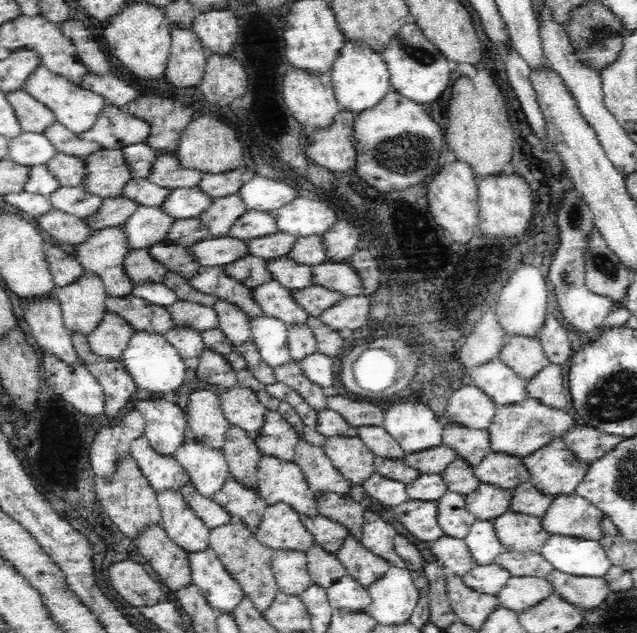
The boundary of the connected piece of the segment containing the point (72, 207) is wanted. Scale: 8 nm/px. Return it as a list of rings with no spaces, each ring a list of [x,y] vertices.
[[[59,186],[48,198],[53,208],[83,219],[99,211],[104,200],[98,195],[83,191],[82,186]]]

